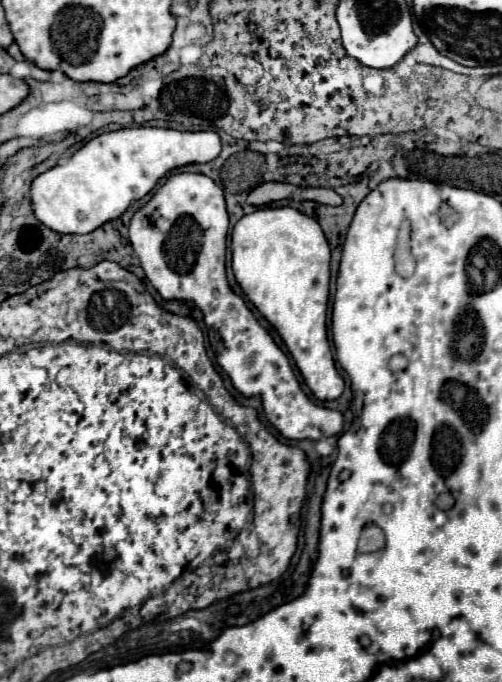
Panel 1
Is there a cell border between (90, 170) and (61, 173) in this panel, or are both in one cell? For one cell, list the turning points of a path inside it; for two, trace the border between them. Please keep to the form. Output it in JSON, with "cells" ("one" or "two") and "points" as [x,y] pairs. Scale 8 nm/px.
{"cells":"one","points":[[75,170]]}

